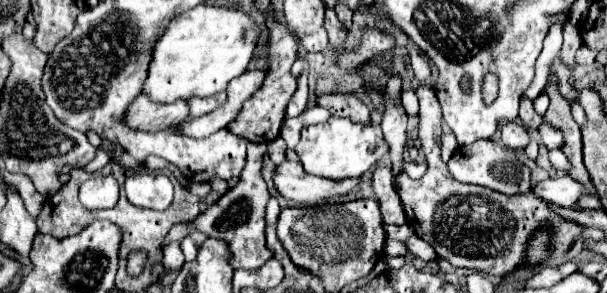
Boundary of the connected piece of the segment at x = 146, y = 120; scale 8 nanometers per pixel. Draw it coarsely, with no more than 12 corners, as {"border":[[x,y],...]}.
{"border":[[138,96],[124,114],[130,128],[158,132],[188,118],[188,104]]}

